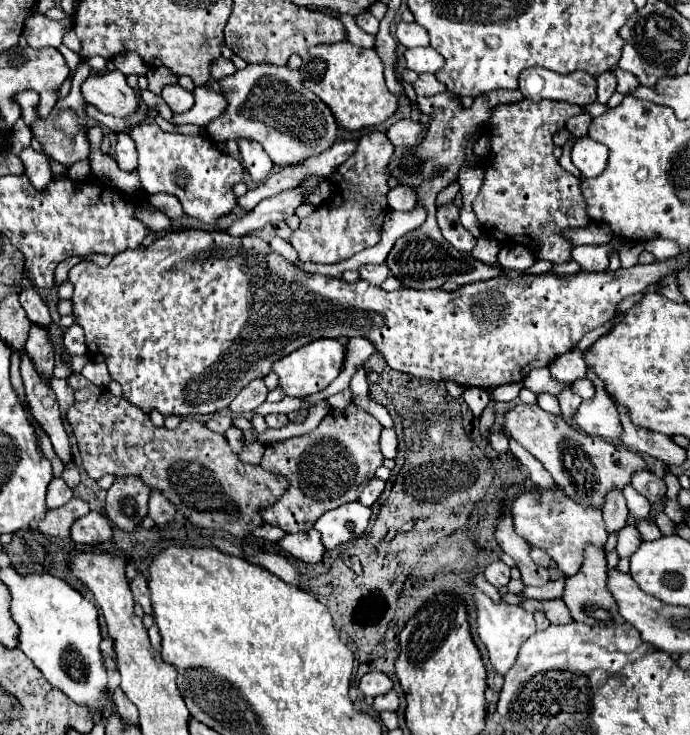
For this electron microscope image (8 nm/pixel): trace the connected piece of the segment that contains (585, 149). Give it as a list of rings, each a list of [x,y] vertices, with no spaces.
[[[589,136],[577,140],[571,148],[571,162],[579,168],[583,178],[599,176],[607,166],[607,156],[609,156],[607,146],[591,140]]]

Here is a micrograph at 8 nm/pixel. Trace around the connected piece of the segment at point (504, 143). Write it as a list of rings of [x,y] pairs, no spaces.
[[[521,100],[519,104],[507,104],[495,108],[495,116],[489,120],[491,130],[491,152],[487,156],[485,184],[473,202],[473,212],[481,222],[483,230],[501,244],[523,244],[531,250],[536,260],[548,260],[551,264],[571,262],[571,242],[563,242],[561,232],[573,228],[587,228],[591,218],[587,214],[587,202],[581,192],[581,178],[565,172],[553,156],[553,134],[565,126],[571,116],[581,114],[583,108],[569,102],[555,100]]]

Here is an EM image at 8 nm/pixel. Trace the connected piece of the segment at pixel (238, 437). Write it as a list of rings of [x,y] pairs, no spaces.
[[[231,426],[231,428],[227,430],[225,438],[227,438],[227,442],[229,442],[229,446],[231,446],[233,452],[241,452],[245,440],[243,440],[243,432],[241,432],[237,426]]]

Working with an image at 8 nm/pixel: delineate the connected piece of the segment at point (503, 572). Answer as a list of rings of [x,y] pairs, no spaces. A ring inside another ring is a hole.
[[[497,560],[497,562],[493,562],[493,564],[487,566],[487,570],[485,570],[485,578],[487,578],[487,582],[493,584],[495,588],[503,588],[503,586],[509,584],[511,570],[509,570],[509,566],[507,566],[505,562]]]

